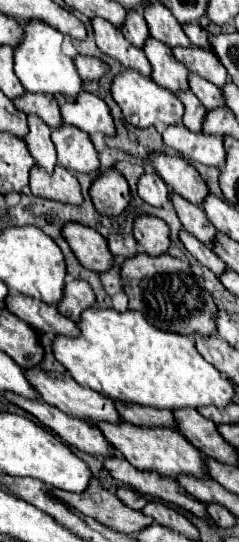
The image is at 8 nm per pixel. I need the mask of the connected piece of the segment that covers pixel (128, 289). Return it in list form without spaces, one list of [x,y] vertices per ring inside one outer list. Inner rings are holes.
[[[138,254],[130,260],[124,260],[120,276],[124,282],[124,292],[128,294],[130,300],[130,310],[142,312],[152,326],[190,338],[194,338],[196,334],[208,338],[218,332],[216,318],[220,310],[212,294],[206,292],[204,280],[192,272],[186,260],[174,258],[170,254],[158,258],[148,254]]]

